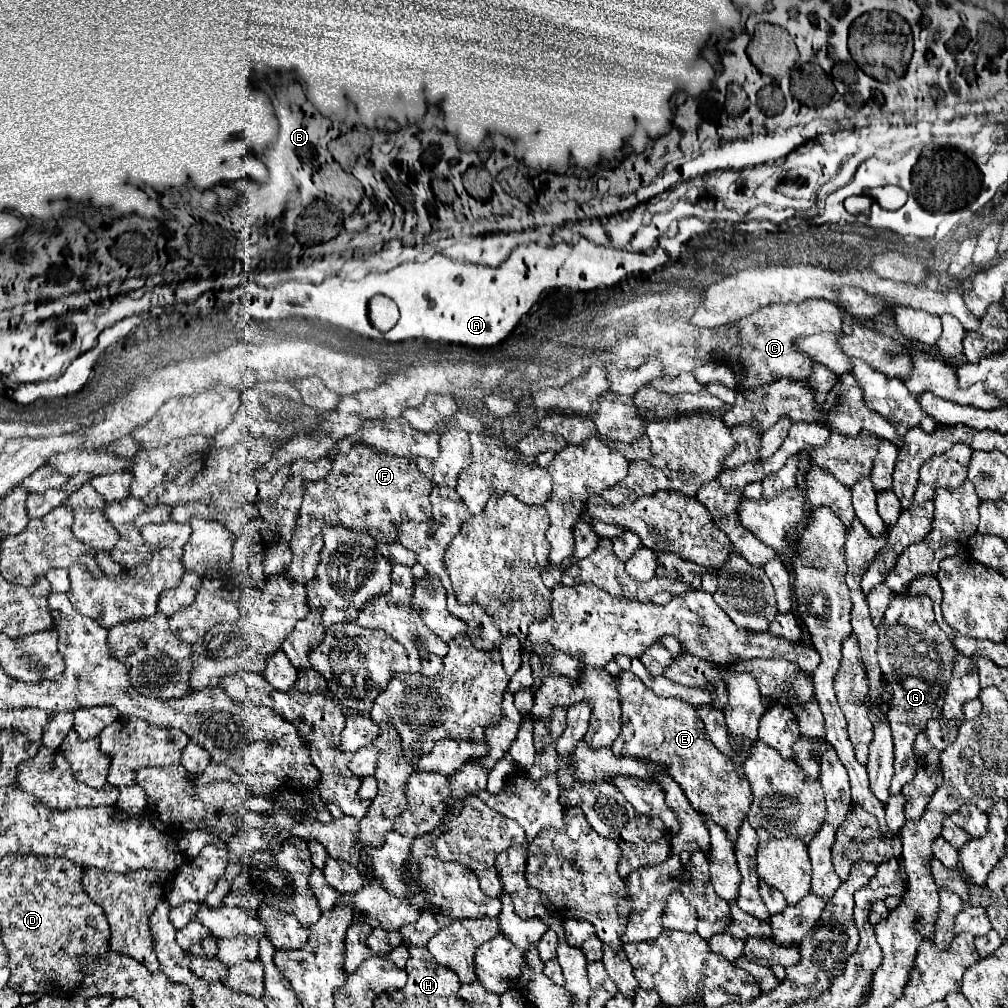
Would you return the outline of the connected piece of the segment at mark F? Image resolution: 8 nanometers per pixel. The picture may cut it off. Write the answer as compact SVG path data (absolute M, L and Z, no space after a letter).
M363 442L353 444L345 454L339 452L333 458L329 478L317 482L317 488L314 482L308 482L304 486L299 522L289 544L293 550L293 560L287 568L287 576L303 584L307 584L315 576L323 548L322 528L325 524L343 526L353 532L365 532L373 536L377 544L393 544L399 542L399 524L407 520L431 522L433 512L429 496L433 484L419 472L417 460L419 458L413 461L387 452L375 452Z

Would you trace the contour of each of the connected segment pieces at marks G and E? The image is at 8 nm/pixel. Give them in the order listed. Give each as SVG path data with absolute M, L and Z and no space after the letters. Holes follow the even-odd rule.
M897 596L891 600L879 626L877 654L881 672L887 680L887 686L893 692L887 710L887 720L893 730L893 744L895 744L895 774L891 780L889 794L899 794L901 788L907 782L911 782L917 774L917 758L913 752L917 734L923 730L923 726L927 726L929 720L941 716L943 698L951 682L957 650L945 636L945 632L937 626L933 616L933 602L927 596L913 596L913 598ZM919 654L927 654L929 658L927 660L913 658Z
M621 672L613 676L613 682L621 694L621 734L611 744L613 754L619 756L643 756L653 762L671 766L671 778L687 792L691 806L697 812L707 814L713 822L721 824L731 840L737 838L739 822L747 816L751 804L751 788L741 770L731 766L731 760L721 754L713 742L705 736L705 724L697 716L695 708L679 698L655 696L635 674Z

